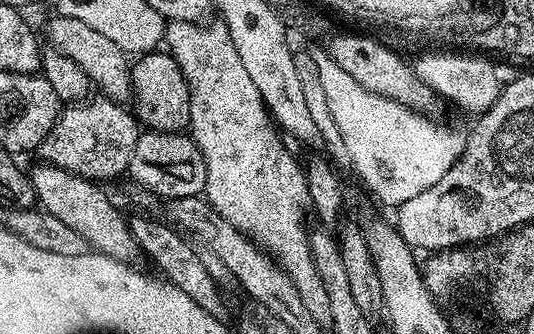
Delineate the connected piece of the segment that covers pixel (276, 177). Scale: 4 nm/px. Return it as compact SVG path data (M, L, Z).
M170 21L167 22L166 24L166 31L165 31L165 38L164 38L164 43L165 46L168 48L168 54L177 61L177 63L180 65L180 69L184 73L184 77L188 81L188 89L190 90L190 125L188 128L188 134L191 139L194 140L194 144L198 146L200 149L200 153L204 157L204 165L206 166L206 189L204 192L204 198L207 203L210 203L214 207L214 211L216 213L220 213L220 217L224 217L224 221L228 221L228 225L232 225L234 228L236 228L240 233L244 233L247 237L247 239L252 239L254 240L255 243L258 244L259 247L262 248L263 251L266 252L267 255L270 256L271 259L274 260L275 263L278 264L278 266L282 267L283 270L285 270L288 273L288 277L292 277L292 281L296 285L296 289L300 293L300 297L304 301L304 305L308 305L308 309L312 314L314 314L315 317L322 317L327 314L328 311L328 306L326 304L326 293L324 289L324 285L322 284L322 281L320 279L320 273L316 269L316 265L314 264L314 257L312 253L310 252L310 231L308 230L308 226L306 227L306 211L308 215L308 208L310 207L310 198L308 197L308 181L306 180L306 173L303 167L303 164L300 162L298 163L298 159L296 156L293 155L292 152L289 151L288 148L286 148L286 143L287 140L283 138L283 136L280 134L279 128L276 126L275 122L273 119L270 117L270 110L266 108L264 105L264 101L260 97L260 89L256 89L256 84L252 81L252 77L248 77L247 71L244 69L243 63L240 61L240 53L236 53L236 45L232 45L232 37L228 33L228 29L226 28L225 25L221 23L221 21L214 21L214 23L210 22L202 22L199 21L197 23L189 23L188 21Z

